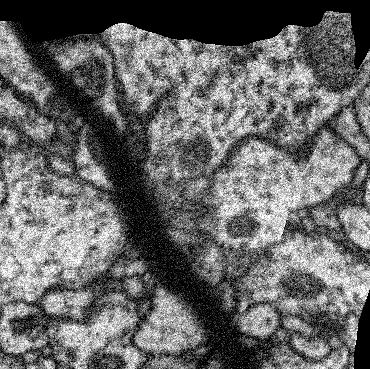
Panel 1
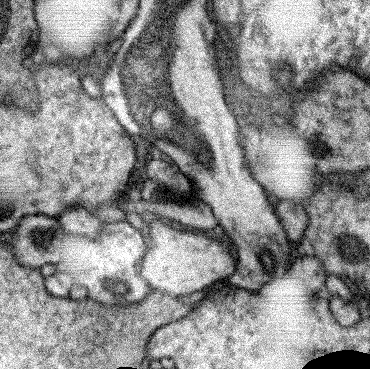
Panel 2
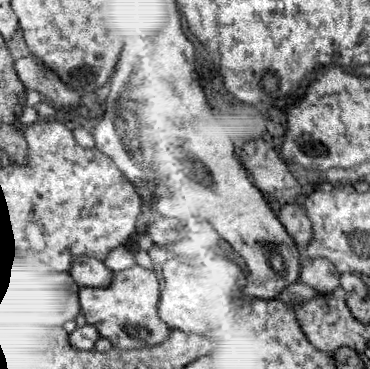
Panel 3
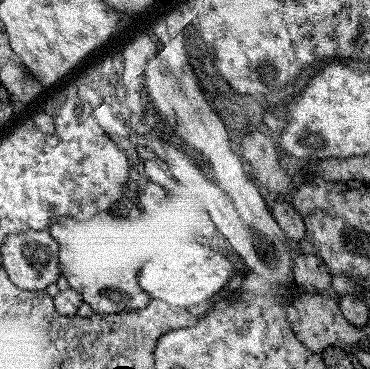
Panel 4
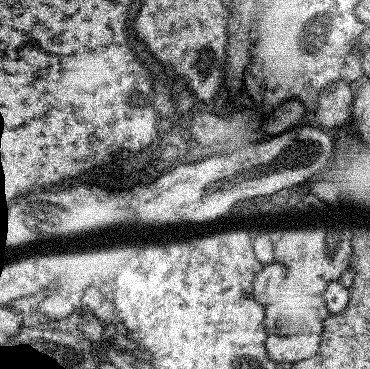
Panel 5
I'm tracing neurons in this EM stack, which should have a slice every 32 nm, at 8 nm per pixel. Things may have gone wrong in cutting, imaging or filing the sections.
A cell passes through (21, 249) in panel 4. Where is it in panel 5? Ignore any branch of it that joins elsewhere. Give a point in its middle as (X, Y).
(294, 332)

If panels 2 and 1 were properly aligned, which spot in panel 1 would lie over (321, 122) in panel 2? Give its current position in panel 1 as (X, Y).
(247, 199)

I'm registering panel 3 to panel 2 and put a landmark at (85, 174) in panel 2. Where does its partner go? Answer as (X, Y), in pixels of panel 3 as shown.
(92, 225)

